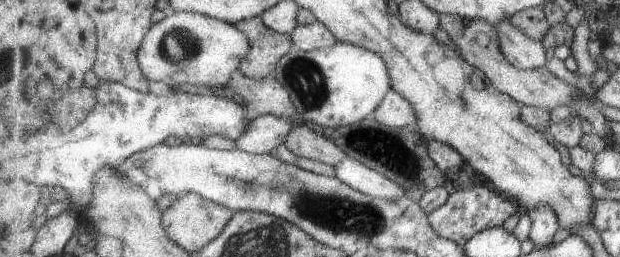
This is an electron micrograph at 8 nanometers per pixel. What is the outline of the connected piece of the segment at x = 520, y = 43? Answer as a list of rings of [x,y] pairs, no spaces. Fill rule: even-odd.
[[[504,19],[495,26],[500,36],[502,53],[506,59],[520,69],[540,69],[547,64],[546,47],[543,42],[534,41],[512,25],[511,19]]]

